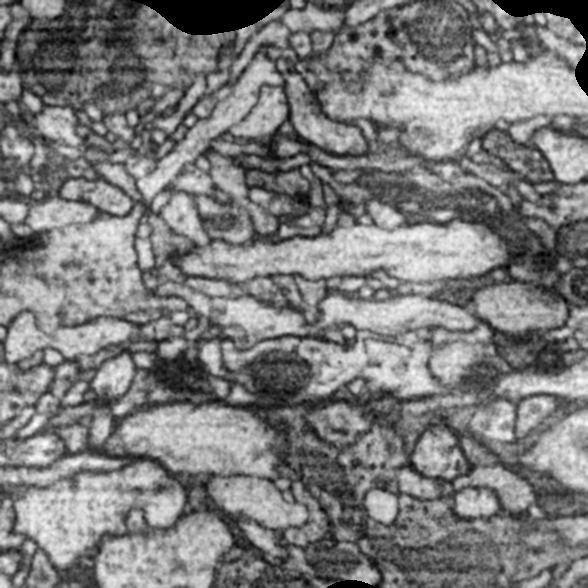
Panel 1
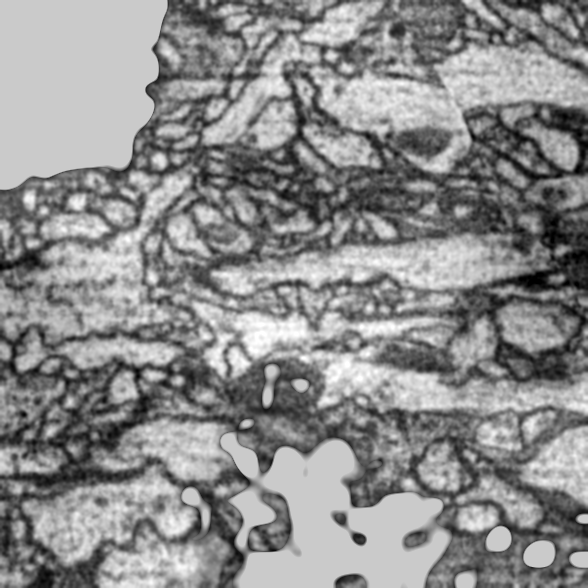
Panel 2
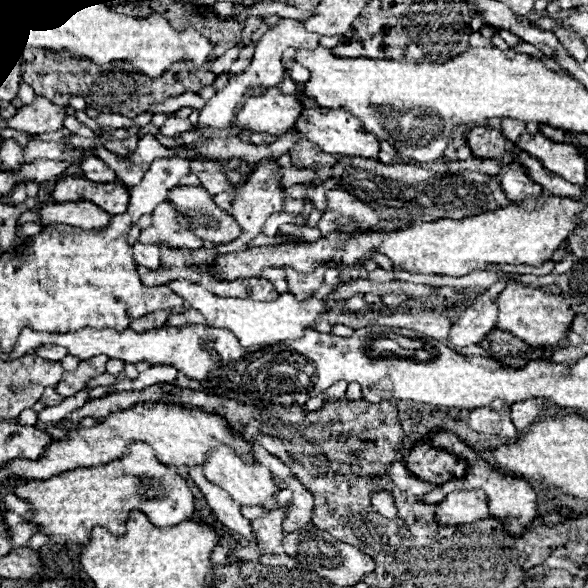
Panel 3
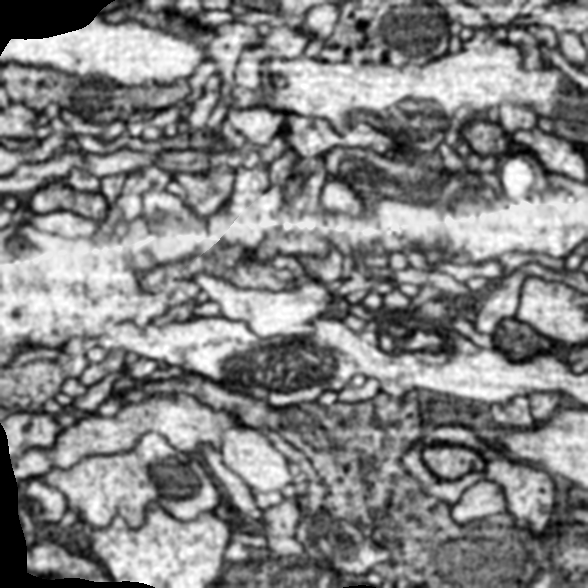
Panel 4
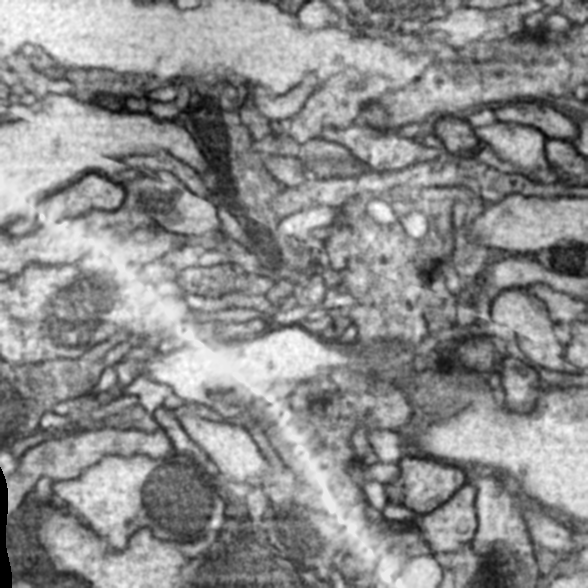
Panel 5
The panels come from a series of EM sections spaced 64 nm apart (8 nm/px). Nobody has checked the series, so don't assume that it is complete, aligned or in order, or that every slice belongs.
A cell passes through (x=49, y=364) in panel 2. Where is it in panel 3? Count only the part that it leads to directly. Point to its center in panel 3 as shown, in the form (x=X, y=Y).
(x=55, y=353)

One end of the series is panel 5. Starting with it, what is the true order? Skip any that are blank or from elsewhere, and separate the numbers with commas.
5, 4, 3, 2, 1

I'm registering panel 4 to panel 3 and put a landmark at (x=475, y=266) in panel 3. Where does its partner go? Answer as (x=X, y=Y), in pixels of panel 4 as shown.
(x=495, y=257)

